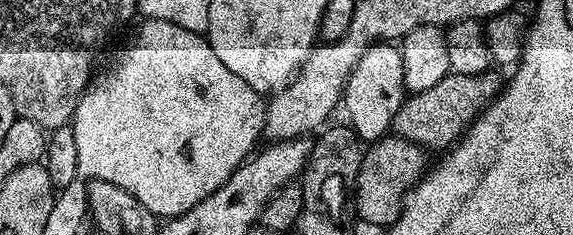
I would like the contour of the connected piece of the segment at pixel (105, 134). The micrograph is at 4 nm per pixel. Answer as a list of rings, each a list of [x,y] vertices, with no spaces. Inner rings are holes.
[[[149,19],[140,24],[139,32],[135,35],[135,43],[129,44],[112,61],[111,68],[104,75],[96,74],[87,84],[70,126],[73,129],[73,137],[77,137],[80,176],[86,176],[88,180],[109,181],[125,189],[125,193],[133,193],[133,197],[137,197],[137,201],[141,201],[141,205],[145,205],[145,209],[149,209],[156,217],[174,217],[183,215],[189,209],[193,209],[193,205],[205,201],[205,197],[221,189],[221,185],[225,185],[231,174],[256,150],[255,142],[263,135],[265,103],[259,92],[249,89],[249,85],[245,85],[245,81],[237,77],[237,73],[225,69],[217,53],[213,53],[211,43],[200,32],[181,29],[181,25],[177,25],[172,19]]]

